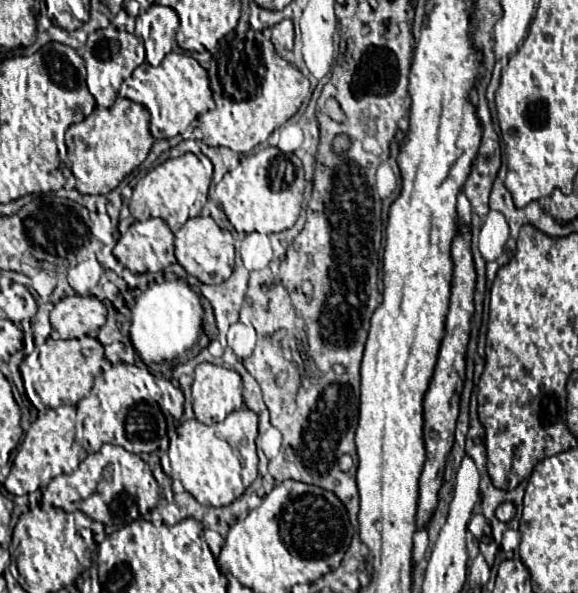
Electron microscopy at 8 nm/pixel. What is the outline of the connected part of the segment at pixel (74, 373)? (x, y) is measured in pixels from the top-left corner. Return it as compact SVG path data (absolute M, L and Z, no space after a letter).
M53 328L49 337L24 358L20 373L37 373L37 394L45 406L57 408L63 404L77 404L89 394L93 380L97 378L97 374L101 374L101 362L105 358L103 346L99 340L95 340L97 336L81 340L63 340Z

